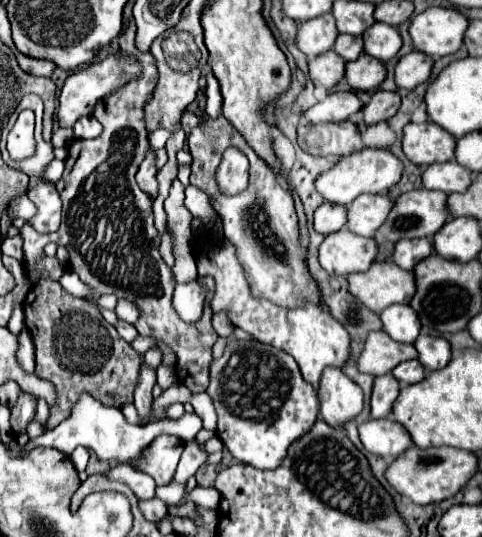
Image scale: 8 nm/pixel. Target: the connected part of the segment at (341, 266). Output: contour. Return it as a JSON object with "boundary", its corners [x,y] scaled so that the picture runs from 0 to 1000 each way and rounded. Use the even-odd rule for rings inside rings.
{"boundary":[[[722,423],[680,438],[664,456],[664,493],[685,512],[763,505],[784,475],[784,453],[730,434]]]}

